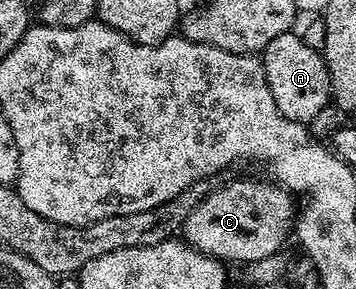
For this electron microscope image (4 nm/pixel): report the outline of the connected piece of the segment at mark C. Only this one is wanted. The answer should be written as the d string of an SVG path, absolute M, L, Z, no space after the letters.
M232 180L229 184L221 183L215 192L211 192L202 202L198 202L198 206L194 206L182 229L183 239L191 248L197 248L202 254L225 262L240 260L241 265L258 262L258 258L270 258L270 254L281 251L285 247L284 239L293 231L298 208L295 203L292 205L294 196L287 188L281 188L275 182L267 183L259 184L256 180Z

